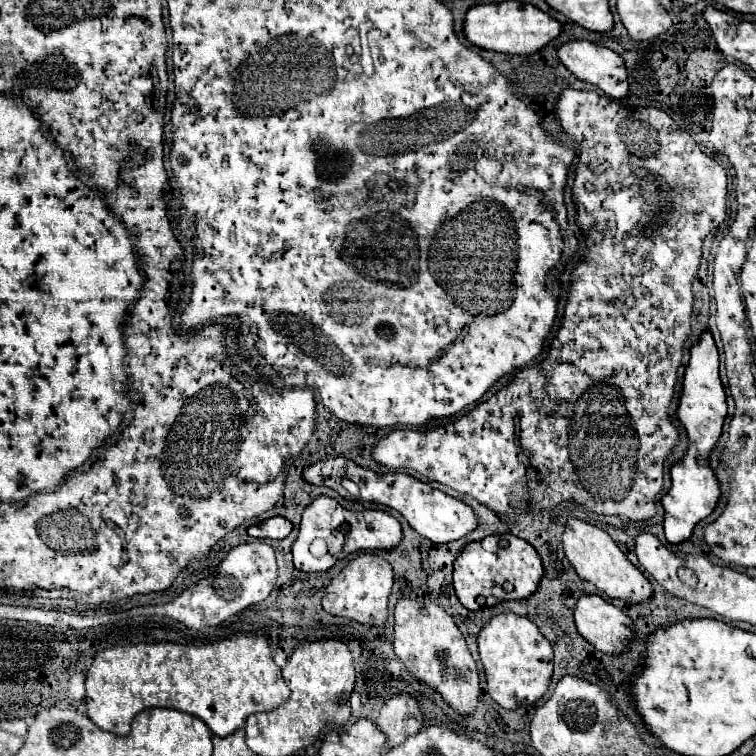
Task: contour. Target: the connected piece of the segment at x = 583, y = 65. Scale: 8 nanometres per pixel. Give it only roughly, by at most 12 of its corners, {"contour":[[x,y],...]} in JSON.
{"contour":[[589,40],[557,46],[579,80],[611,98],[629,90],[619,54]]}

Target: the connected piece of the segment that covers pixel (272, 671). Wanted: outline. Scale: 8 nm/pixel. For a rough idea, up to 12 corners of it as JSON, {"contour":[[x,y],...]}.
{"contour":[[263,636],[115,646],[87,716],[129,734],[143,708],[217,736],[290,697]]}

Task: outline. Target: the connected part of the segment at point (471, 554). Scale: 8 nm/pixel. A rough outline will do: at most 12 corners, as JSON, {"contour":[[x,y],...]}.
{"contour":[[511,534],[471,542],[453,584],[467,610],[529,598],[543,576]]}

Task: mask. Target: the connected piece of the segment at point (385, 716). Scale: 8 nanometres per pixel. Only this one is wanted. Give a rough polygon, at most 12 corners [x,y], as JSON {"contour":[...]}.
{"contour":[[397,694],[375,724],[395,748],[421,730],[413,696]]}

